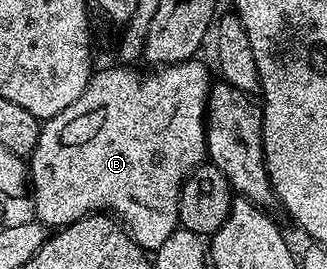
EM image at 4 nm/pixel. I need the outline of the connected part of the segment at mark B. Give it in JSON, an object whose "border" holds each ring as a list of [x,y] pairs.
{"border":[[[198,60],[188,62],[175,62],[162,65],[160,68],[153,68],[150,74],[141,74],[137,68],[127,66],[110,65],[110,70],[101,70],[90,77],[87,88],[83,88],[83,96],[75,100],[75,104],[67,104],[63,112],[59,112],[53,118],[44,119],[41,135],[37,141],[37,146],[27,159],[27,178],[31,183],[31,198],[33,194],[33,210],[36,221],[41,222],[46,228],[60,228],[70,226],[72,222],[78,222],[81,218],[86,218],[89,214],[104,212],[117,219],[124,226],[130,236],[139,244],[141,249],[152,252],[171,236],[179,228],[177,217],[179,216],[179,196],[181,186],[185,182],[187,175],[206,161],[205,153],[205,116],[209,105],[209,91],[211,89],[211,77],[209,70]]]}

